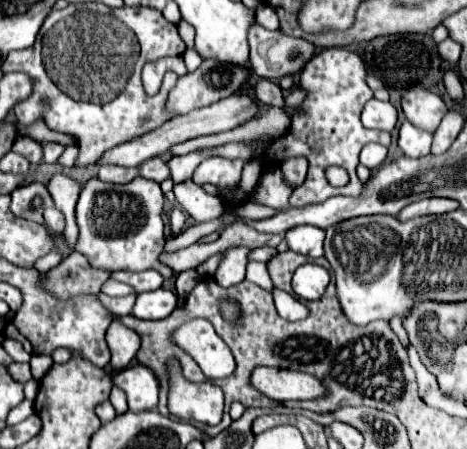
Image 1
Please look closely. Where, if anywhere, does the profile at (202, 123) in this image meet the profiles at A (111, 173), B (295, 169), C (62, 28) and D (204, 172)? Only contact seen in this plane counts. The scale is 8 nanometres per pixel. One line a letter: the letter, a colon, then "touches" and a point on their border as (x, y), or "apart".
A: touches (117, 164)
B: apart
C: touches (133, 138)
D: apart

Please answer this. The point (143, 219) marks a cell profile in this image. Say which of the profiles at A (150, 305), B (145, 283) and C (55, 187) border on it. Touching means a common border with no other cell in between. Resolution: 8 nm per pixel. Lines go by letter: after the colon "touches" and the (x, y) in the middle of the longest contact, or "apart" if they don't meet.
A: apart
B: touches (130, 270)
C: touches (77, 235)

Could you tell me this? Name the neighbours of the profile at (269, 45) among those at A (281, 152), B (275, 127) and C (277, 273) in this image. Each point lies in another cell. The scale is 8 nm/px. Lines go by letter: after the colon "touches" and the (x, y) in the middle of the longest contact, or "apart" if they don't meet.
A: touches (305, 66)
B: apart
C: apart

